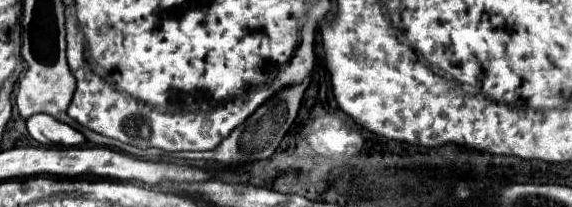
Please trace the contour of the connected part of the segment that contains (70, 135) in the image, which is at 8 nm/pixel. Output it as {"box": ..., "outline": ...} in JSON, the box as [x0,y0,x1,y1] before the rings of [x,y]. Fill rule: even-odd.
{"box":[26,114,86,146],"outline":[[[34,114],[26,120],[30,136],[42,146],[82,146],[86,142],[84,134],[58,122],[48,114]]]}

